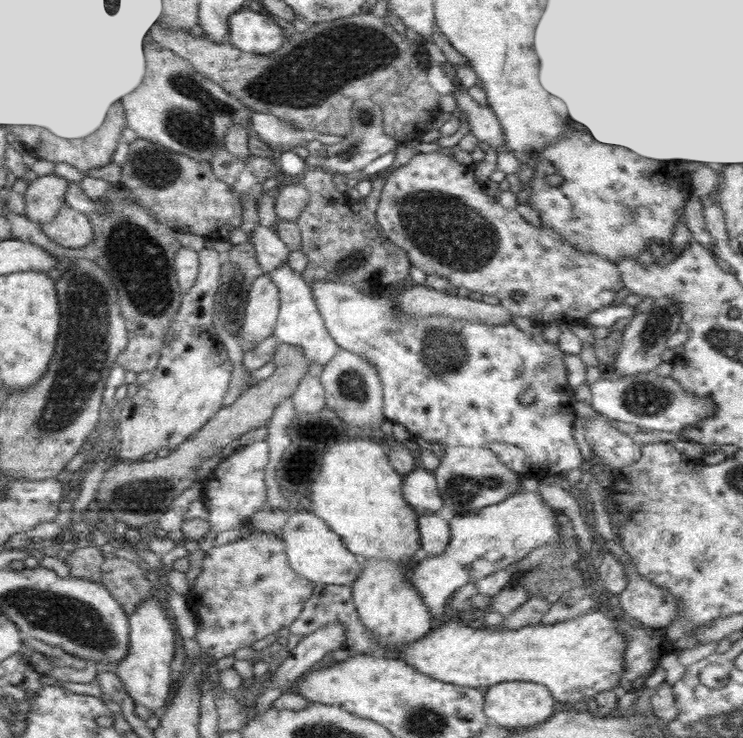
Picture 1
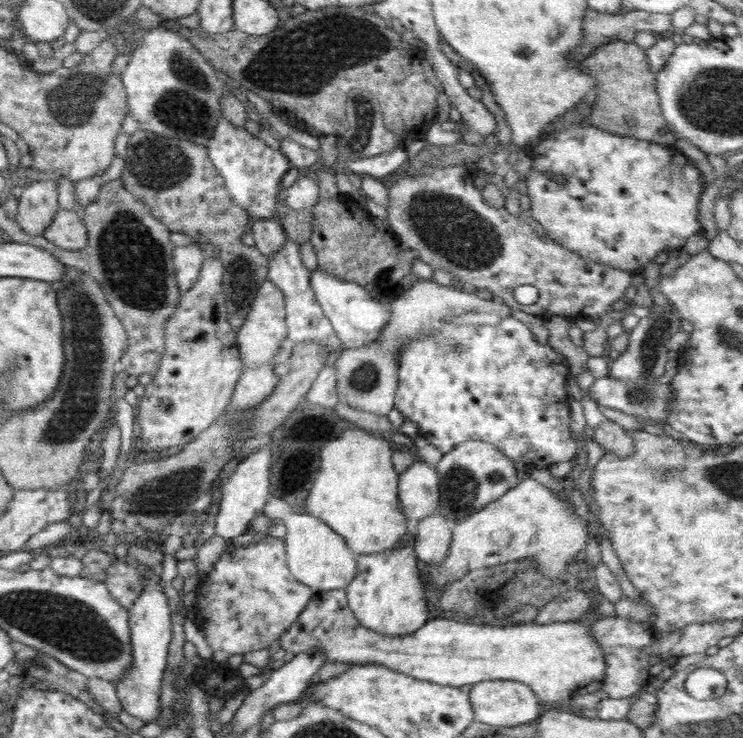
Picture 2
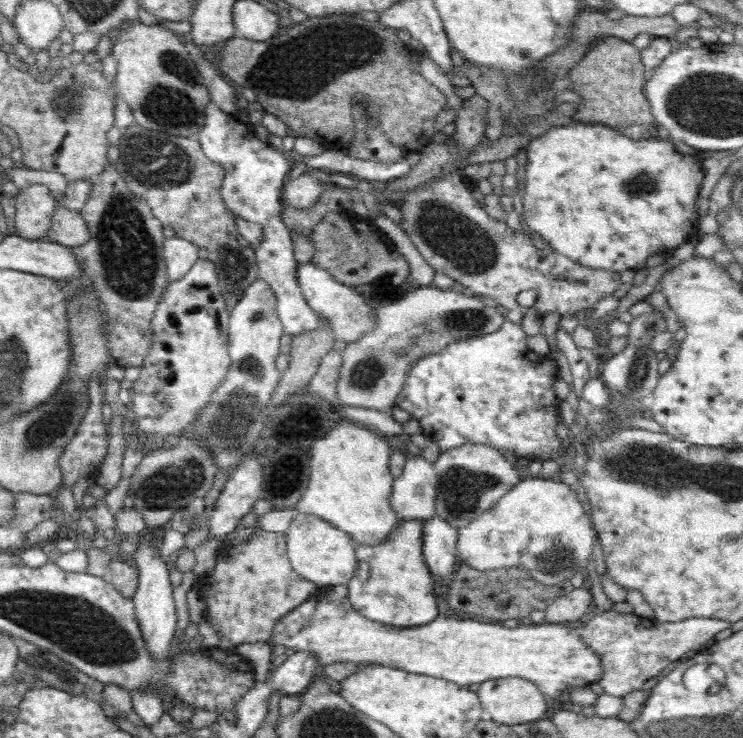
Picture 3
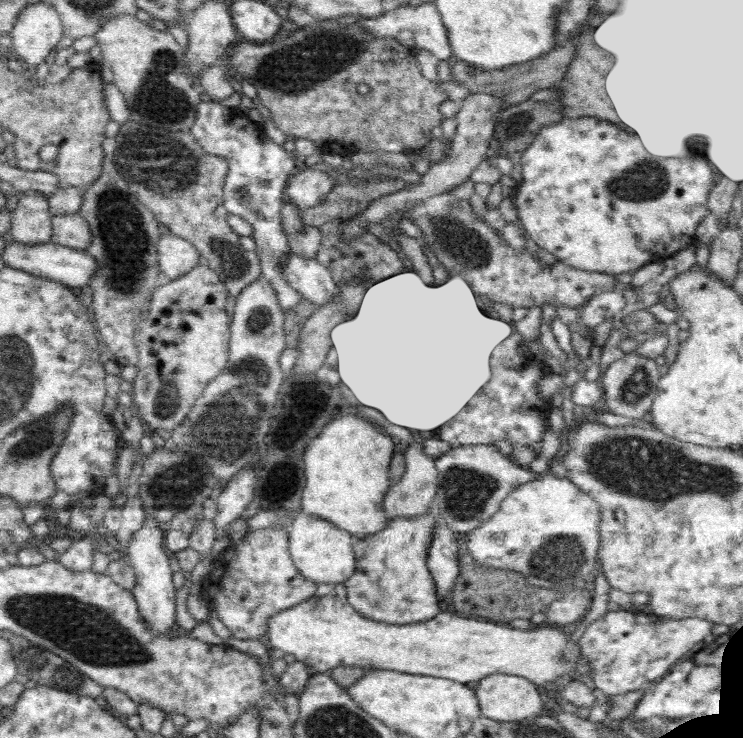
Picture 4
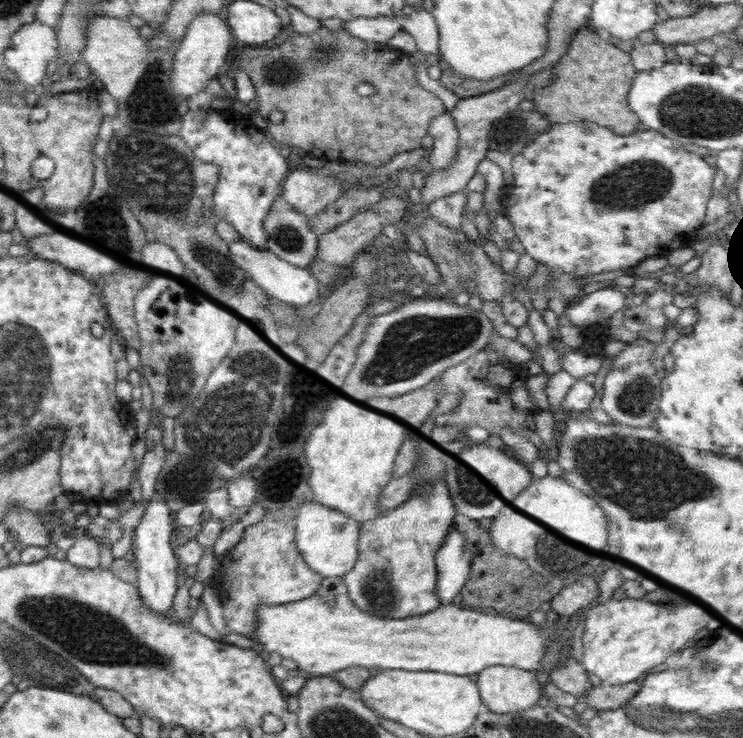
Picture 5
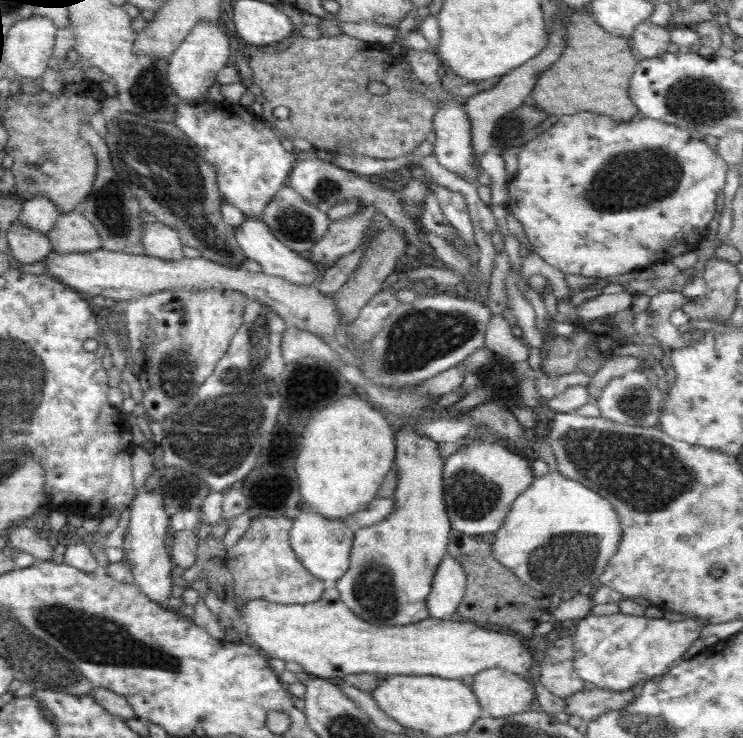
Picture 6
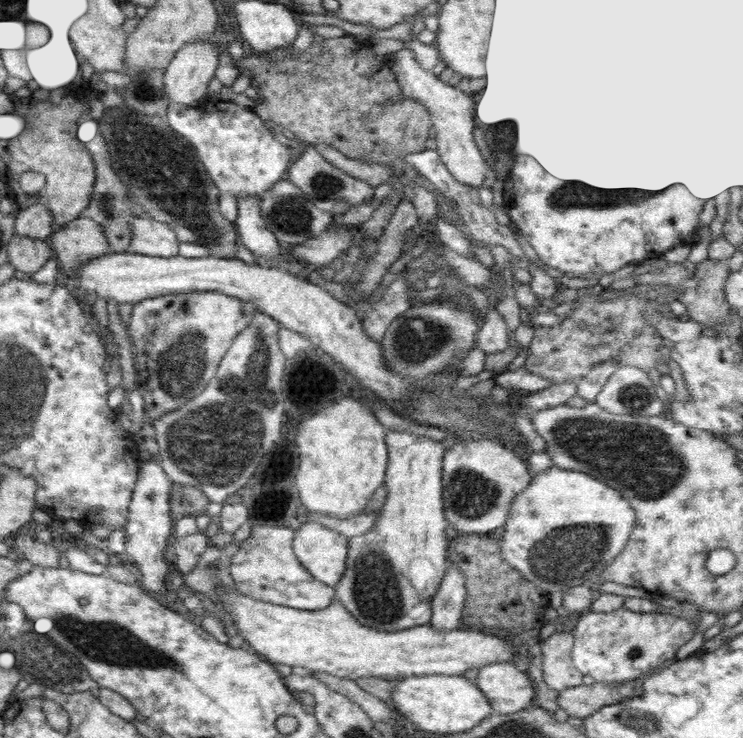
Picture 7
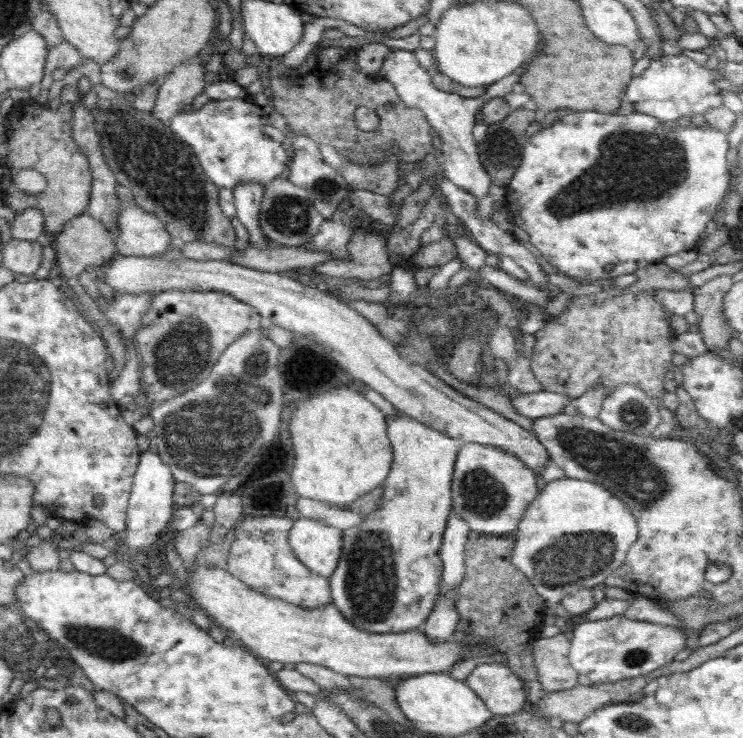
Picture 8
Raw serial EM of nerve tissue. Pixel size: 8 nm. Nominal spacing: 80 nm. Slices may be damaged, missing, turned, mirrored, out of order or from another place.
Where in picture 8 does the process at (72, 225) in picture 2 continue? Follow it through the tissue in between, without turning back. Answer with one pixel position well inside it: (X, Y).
(85, 242)

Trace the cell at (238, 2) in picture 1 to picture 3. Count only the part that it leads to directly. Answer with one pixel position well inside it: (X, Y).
(211, 19)

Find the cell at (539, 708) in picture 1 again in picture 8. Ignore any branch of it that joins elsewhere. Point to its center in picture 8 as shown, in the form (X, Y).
(496, 685)

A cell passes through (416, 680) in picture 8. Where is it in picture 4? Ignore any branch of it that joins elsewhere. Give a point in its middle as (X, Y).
(435, 709)

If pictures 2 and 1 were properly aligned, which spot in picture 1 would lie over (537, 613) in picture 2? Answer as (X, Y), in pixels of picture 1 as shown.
(548, 612)

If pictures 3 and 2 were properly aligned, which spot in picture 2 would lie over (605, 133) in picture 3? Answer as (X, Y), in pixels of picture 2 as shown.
(608, 131)

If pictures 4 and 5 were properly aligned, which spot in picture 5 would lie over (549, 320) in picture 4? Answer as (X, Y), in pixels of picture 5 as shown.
(545, 322)

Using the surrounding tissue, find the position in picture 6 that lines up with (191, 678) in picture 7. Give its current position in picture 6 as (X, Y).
(185, 675)

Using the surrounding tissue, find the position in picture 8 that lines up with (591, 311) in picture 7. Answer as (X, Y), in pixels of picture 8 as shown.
(595, 316)

